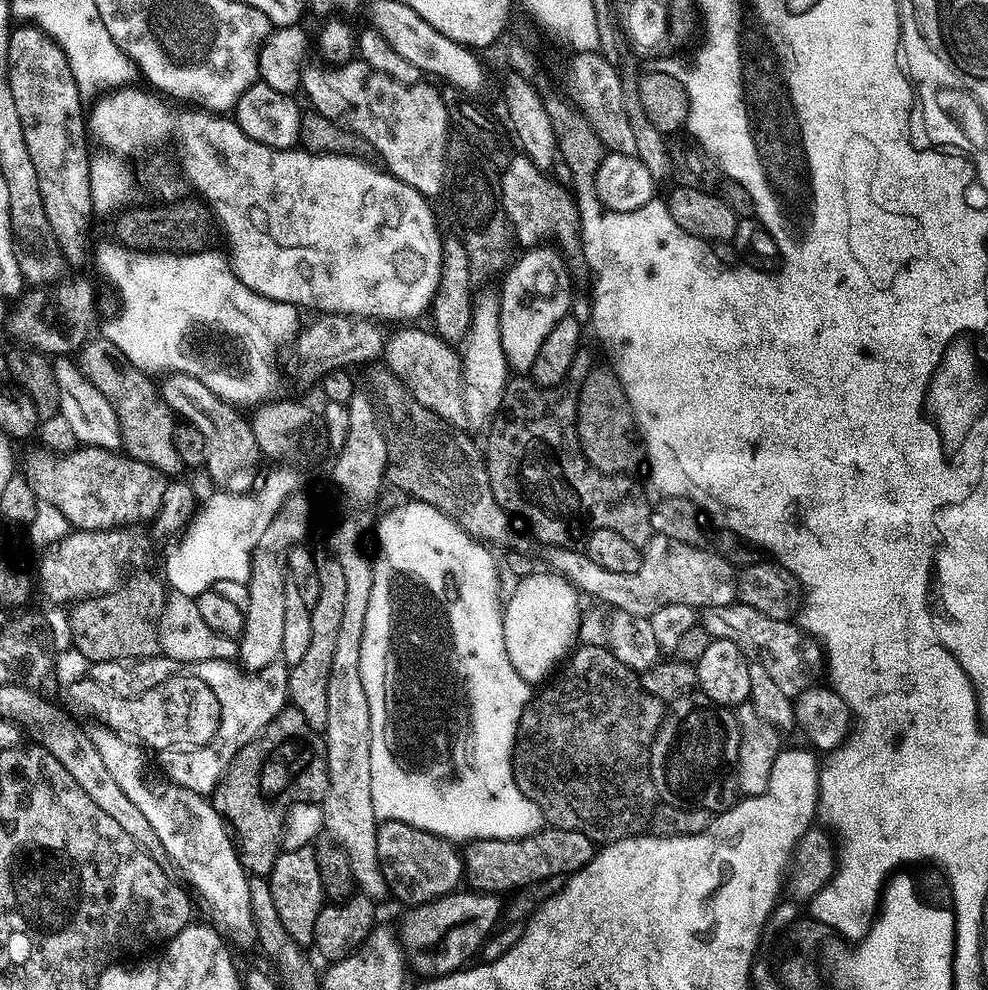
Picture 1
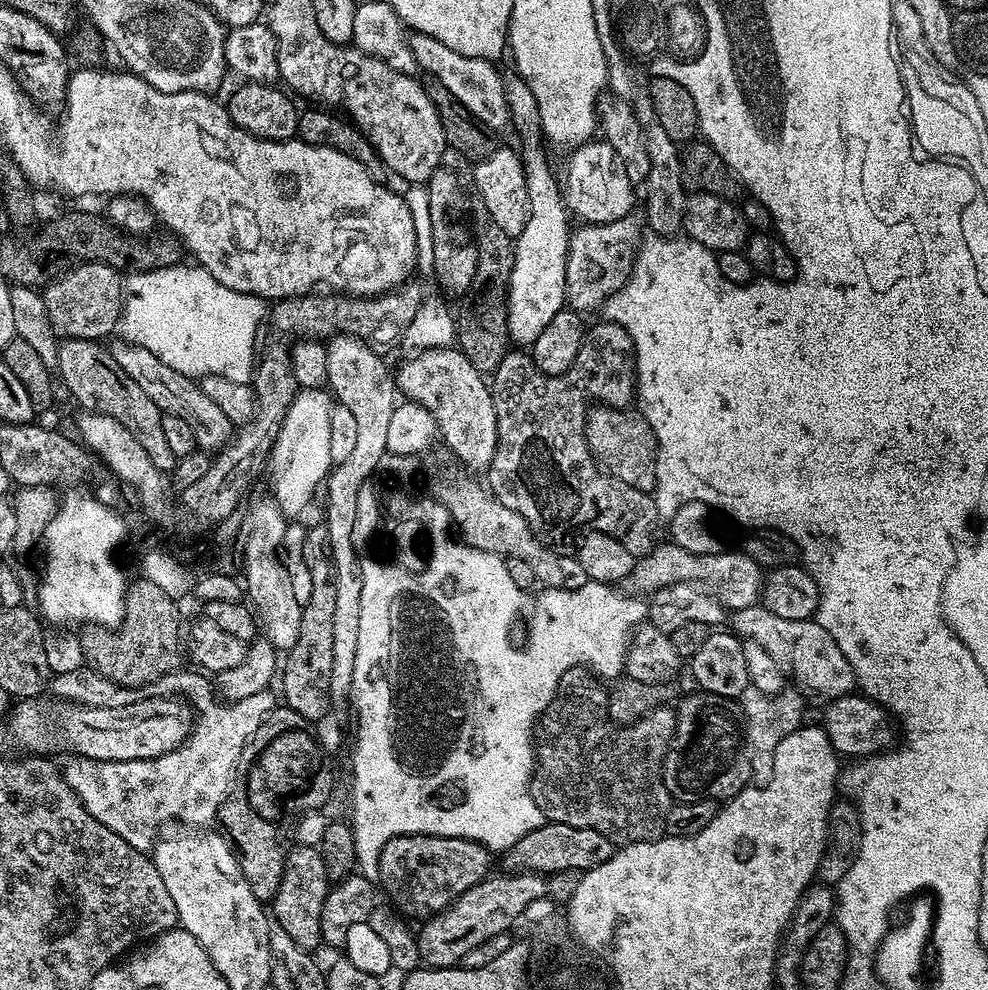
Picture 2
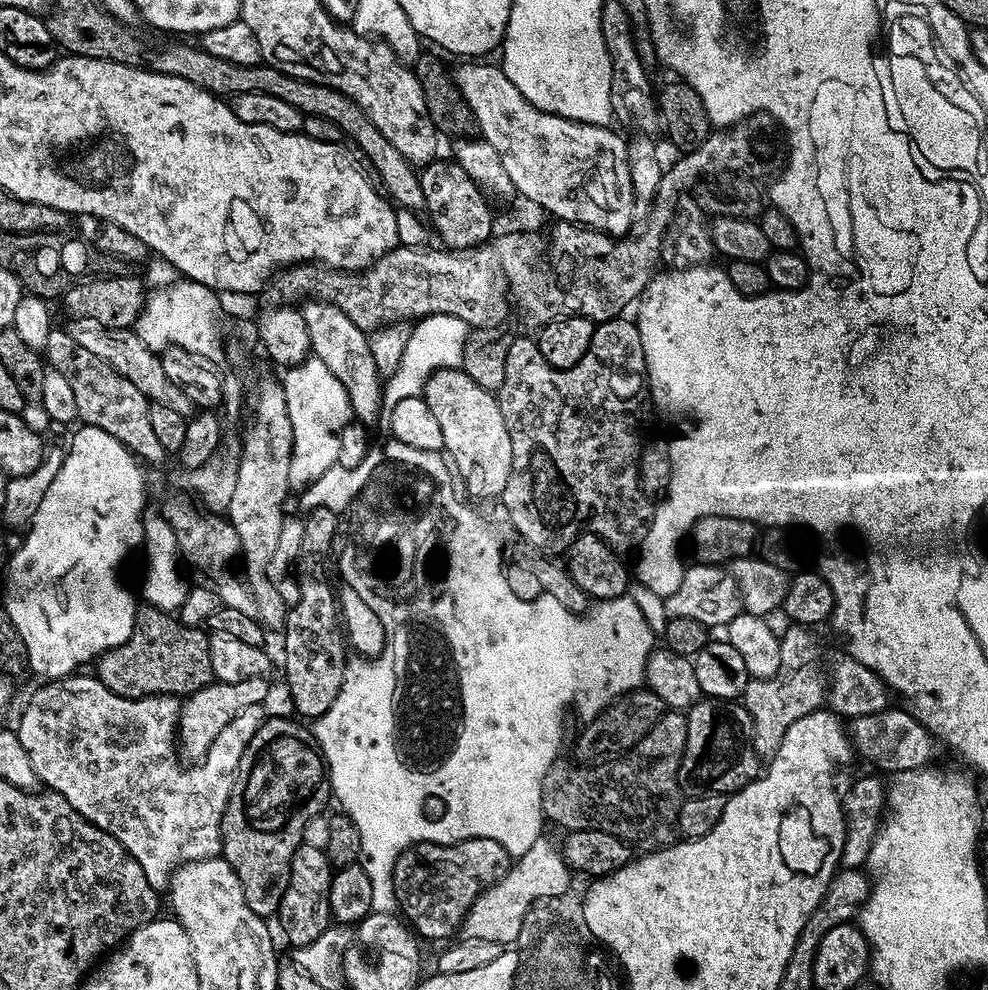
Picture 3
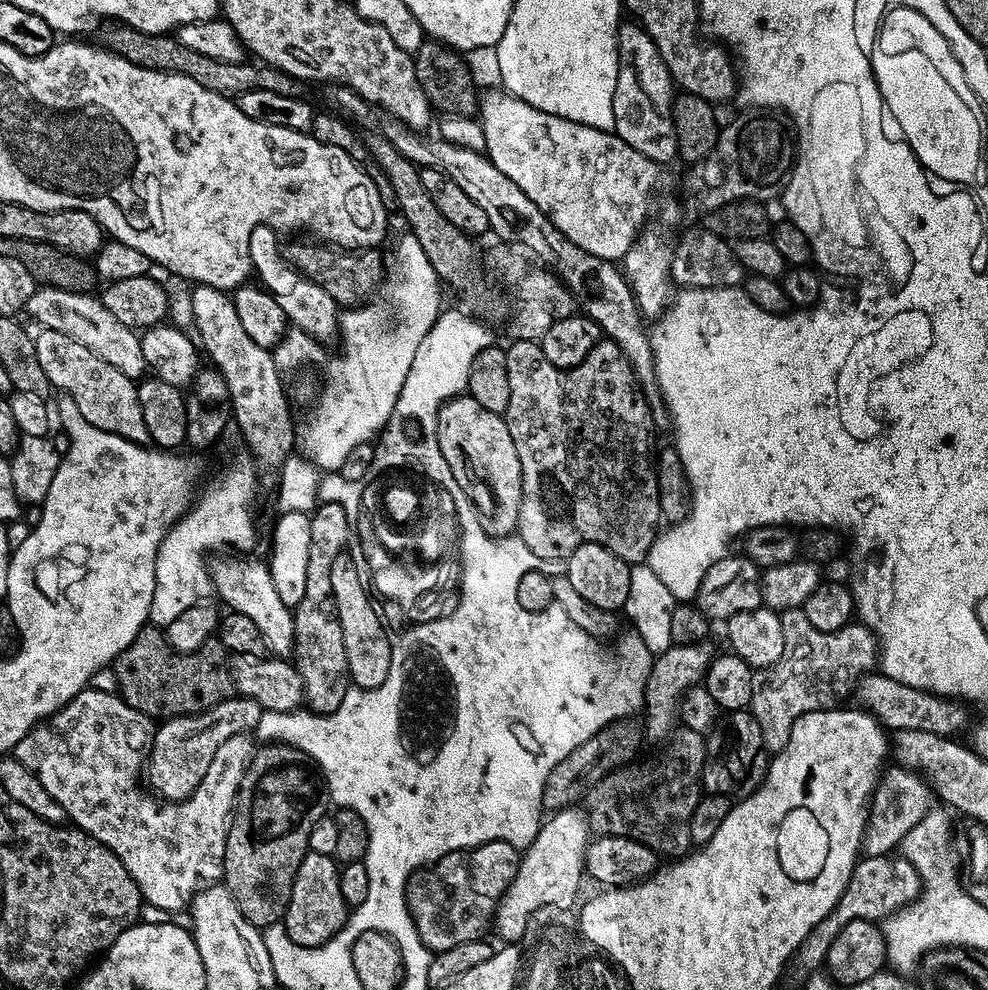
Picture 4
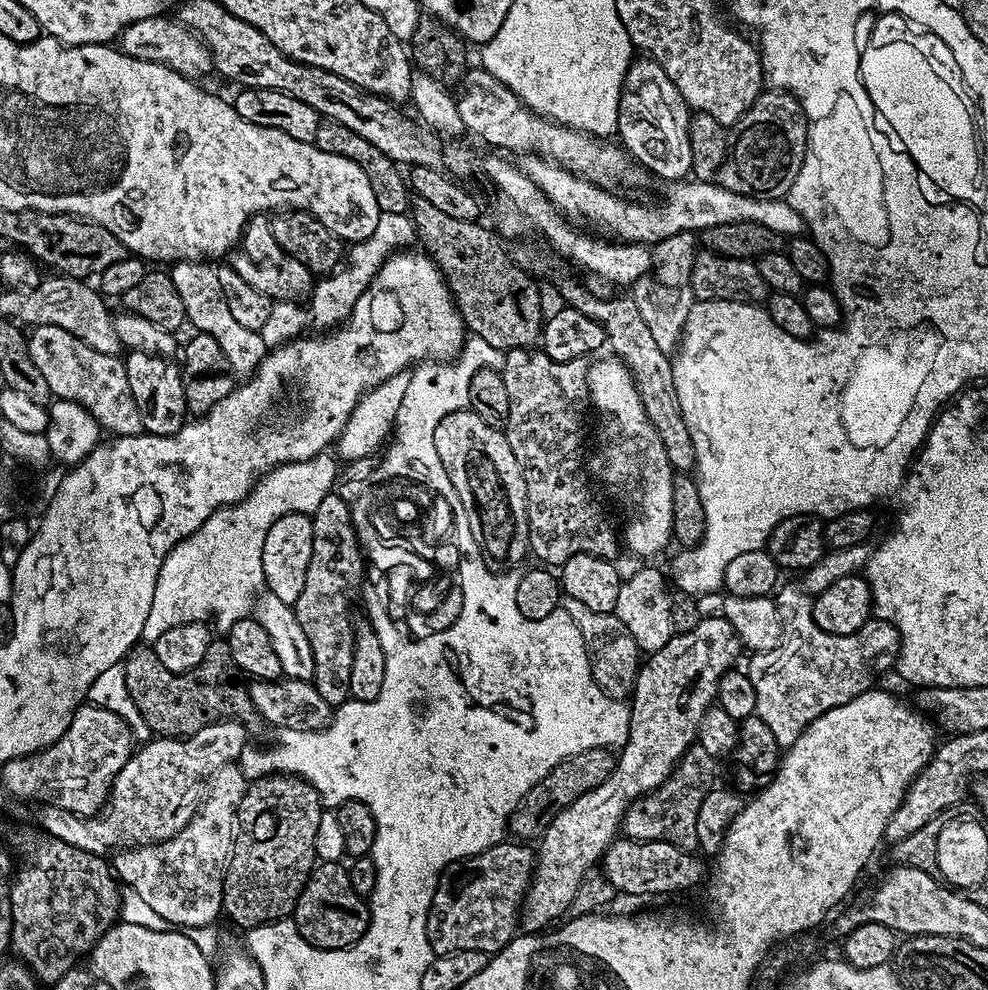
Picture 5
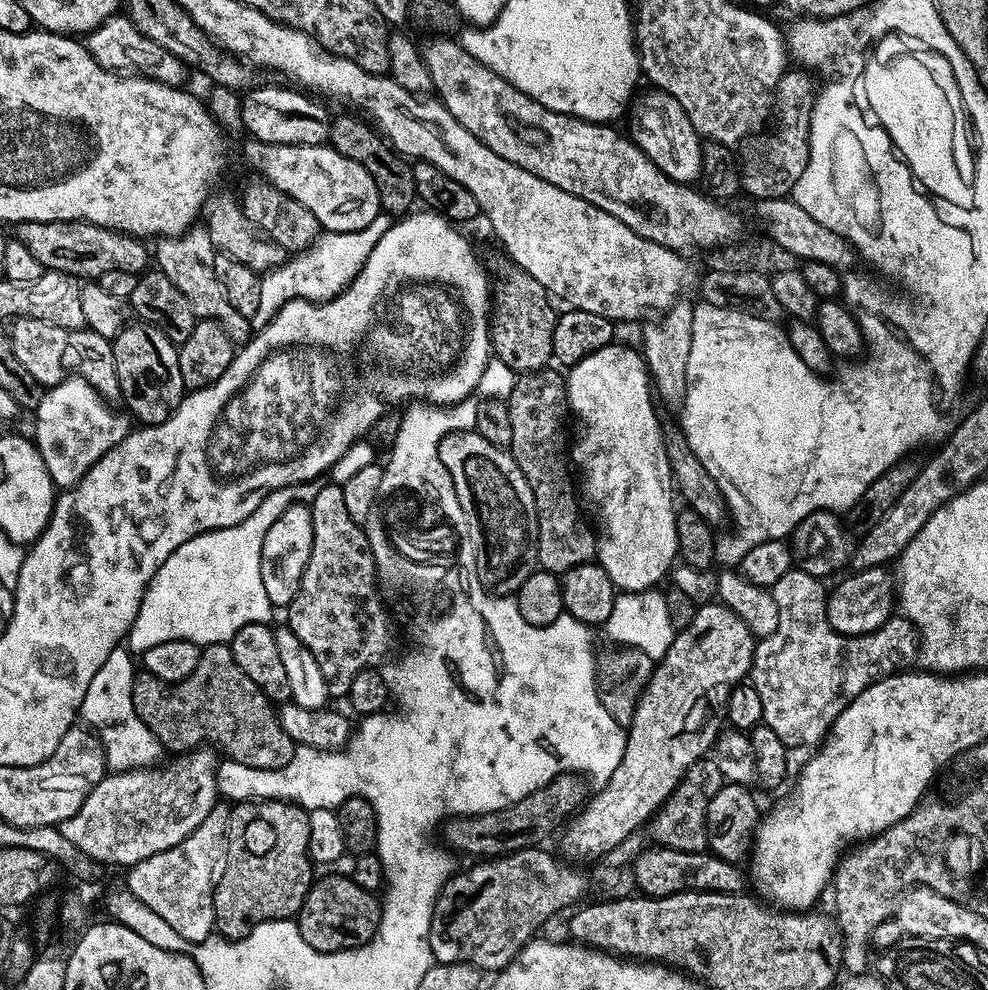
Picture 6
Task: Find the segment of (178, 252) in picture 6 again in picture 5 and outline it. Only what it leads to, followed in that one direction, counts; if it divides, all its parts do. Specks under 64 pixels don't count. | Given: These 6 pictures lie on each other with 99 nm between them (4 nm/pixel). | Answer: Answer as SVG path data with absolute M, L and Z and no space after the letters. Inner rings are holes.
M181 260L173 263L170 275L174 282L174 290L178 290L178 298L182 298L187 323L193 324L196 332L210 334L210 338L214 338L214 342L218 342L218 346L222 346L233 373L237 377L247 378L264 361L266 355L264 343L259 332L243 327L230 314L221 283L218 282L216 268L208 264L211 263L200 260Z

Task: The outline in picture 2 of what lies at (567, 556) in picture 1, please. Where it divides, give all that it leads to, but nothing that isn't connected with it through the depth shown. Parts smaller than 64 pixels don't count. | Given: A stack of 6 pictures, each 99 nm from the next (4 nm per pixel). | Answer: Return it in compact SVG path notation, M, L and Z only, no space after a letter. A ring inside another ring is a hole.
M673 542L653 547L652 553L637 559L636 568L629 574L626 584L633 593L651 594L675 584L699 584L720 599L725 609L737 612L754 606L764 591L765 573L742 550L725 550L716 554L692 554Z

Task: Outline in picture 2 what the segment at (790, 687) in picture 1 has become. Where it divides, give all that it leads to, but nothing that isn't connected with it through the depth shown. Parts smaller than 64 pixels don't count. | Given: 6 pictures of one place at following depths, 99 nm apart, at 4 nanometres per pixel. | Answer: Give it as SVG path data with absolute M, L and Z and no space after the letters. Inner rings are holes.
M757 603L732 612L730 628L744 640L758 642L758 646L762 646L762 650L766 650L770 658L778 662L778 666L782 666L785 677L791 683L793 680L797 684L793 685L805 693L813 692L814 695L821 696L824 702L831 702L840 696L851 696L857 691L858 681L846 654L842 654L840 644L834 642L823 624L815 619L778 618L778 614L770 614L770 610Z

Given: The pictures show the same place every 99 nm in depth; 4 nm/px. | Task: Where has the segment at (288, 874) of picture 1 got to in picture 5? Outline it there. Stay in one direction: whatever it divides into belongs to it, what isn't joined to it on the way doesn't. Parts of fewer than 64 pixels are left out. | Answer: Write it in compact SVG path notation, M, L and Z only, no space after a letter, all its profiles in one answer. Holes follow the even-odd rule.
M320 862L313 867L296 900L296 929L317 950L348 948L358 942L368 928L368 909L365 897L358 895L354 886L350 886L348 869L343 863Z

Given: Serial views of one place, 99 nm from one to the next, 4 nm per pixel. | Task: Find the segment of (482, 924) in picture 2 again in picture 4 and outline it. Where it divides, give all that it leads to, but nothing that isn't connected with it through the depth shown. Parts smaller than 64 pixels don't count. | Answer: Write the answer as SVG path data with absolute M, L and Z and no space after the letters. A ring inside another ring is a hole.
M569 806L551 813L547 817L549 820L545 819L533 835L532 845L521 855L518 874L496 907L494 932L504 939L501 941L520 941L526 934L526 926L532 921L533 914L540 907L563 906L574 902L578 878L584 873L584 855L590 843L588 817L578 809Z

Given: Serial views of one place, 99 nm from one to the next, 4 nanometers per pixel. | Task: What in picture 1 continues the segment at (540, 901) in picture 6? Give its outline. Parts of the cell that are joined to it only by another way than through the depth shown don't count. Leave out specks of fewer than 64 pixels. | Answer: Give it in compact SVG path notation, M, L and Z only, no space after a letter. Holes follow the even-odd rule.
M397 820L381 823L376 829L376 841L378 862L388 883L388 891L407 906L429 904L431 900L449 896L461 887L465 879L464 857L453 841L443 840L440 836Z

